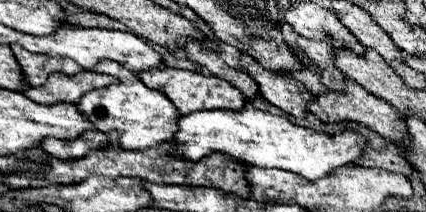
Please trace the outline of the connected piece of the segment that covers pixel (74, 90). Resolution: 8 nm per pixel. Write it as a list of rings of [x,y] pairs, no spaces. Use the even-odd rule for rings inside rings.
[[[81,71],[77,75],[61,75],[51,73],[45,81],[45,85],[23,91],[31,101],[37,101],[41,105],[55,105],[55,103],[77,103],[85,93],[89,93],[95,87],[109,85],[111,81],[103,81],[103,75]]]

